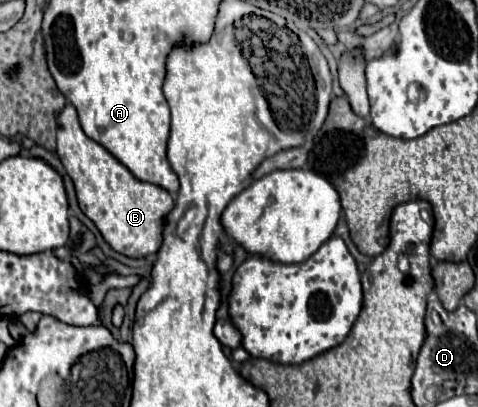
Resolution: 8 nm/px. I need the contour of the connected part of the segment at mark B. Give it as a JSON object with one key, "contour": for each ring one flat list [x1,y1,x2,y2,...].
{"contour":[[67,103,57,117,57,155,75,183,81,211,95,223,111,249,133,259,143,259,159,251,163,221,173,209,171,195,163,187,135,179,105,147,89,139,71,103]]}

